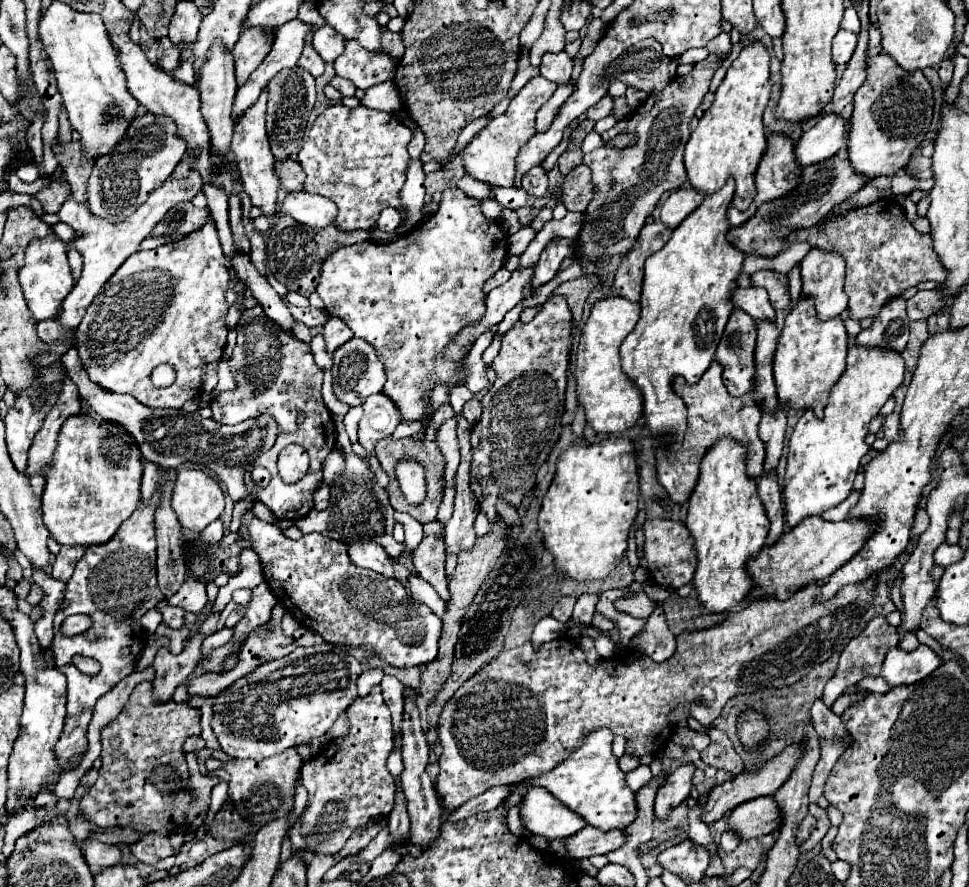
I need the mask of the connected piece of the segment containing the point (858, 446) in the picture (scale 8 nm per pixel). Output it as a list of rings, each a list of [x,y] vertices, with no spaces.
[[[850,347],[846,355],[846,369],[842,377],[836,381],[828,395],[828,403],[824,407],[824,419],[816,419],[814,413],[806,411],[802,413],[792,437],[790,437],[790,455],[786,465],[786,489],[784,489],[784,511],[786,511],[786,523],[798,525],[802,519],[810,515],[820,515],[824,509],[840,505],[852,491],[860,459],[870,451],[870,447],[864,443],[864,437],[868,435],[868,425],[874,415],[882,409],[882,405],[894,395],[894,391],[904,383],[904,359],[900,353],[884,347]]]

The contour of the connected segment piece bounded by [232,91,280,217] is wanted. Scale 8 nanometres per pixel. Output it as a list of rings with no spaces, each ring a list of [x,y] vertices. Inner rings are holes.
[[[266,91],[262,93],[262,97],[254,103],[254,107],[250,107],[236,123],[234,127],[234,137],[232,137],[232,153],[236,157],[240,175],[242,175],[242,185],[244,185],[244,193],[250,197],[254,207],[262,209],[262,215],[266,217],[274,217],[278,213],[276,207],[276,197],[278,197],[278,187],[280,181],[274,173],[274,157],[270,153],[270,145],[268,145],[268,135],[266,135]]]

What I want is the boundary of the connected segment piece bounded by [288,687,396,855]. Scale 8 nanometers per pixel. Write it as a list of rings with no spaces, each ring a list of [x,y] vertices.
[[[374,687],[370,697],[364,697],[362,701],[356,699],[346,709],[346,715],[350,719],[350,735],[344,737],[342,741],[334,741],[326,753],[314,757],[302,765],[300,775],[302,775],[302,785],[308,789],[308,803],[306,803],[304,813],[296,819],[296,823],[292,825],[292,829],[288,833],[292,847],[296,851],[312,849],[316,853],[334,855],[344,847],[344,843],[356,829],[364,827],[370,819],[388,817],[394,807],[394,793],[396,793],[394,777],[386,769],[386,759],[392,751],[392,723],[390,723],[390,711],[388,711],[386,703],[382,701],[380,689]]]

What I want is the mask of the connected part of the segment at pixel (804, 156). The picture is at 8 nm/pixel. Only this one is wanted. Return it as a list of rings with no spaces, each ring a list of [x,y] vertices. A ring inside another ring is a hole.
[[[836,113],[822,115],[820,121],[808,129],[796,143],[796,159],[802,167],[814,165],[836,155],[848,139],[850,123]]]

